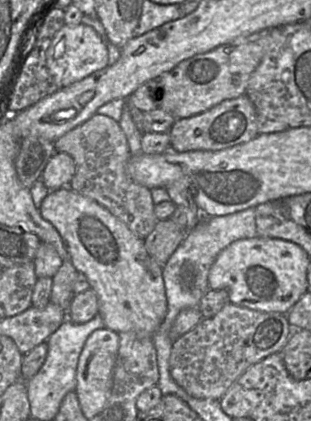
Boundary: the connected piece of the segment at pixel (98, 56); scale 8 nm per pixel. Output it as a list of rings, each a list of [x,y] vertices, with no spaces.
[[[65,24],[56,32],[46,52],[46,64],[59,88],[70,86],[108,66],[108,49],[100,35],[91,26]]]

